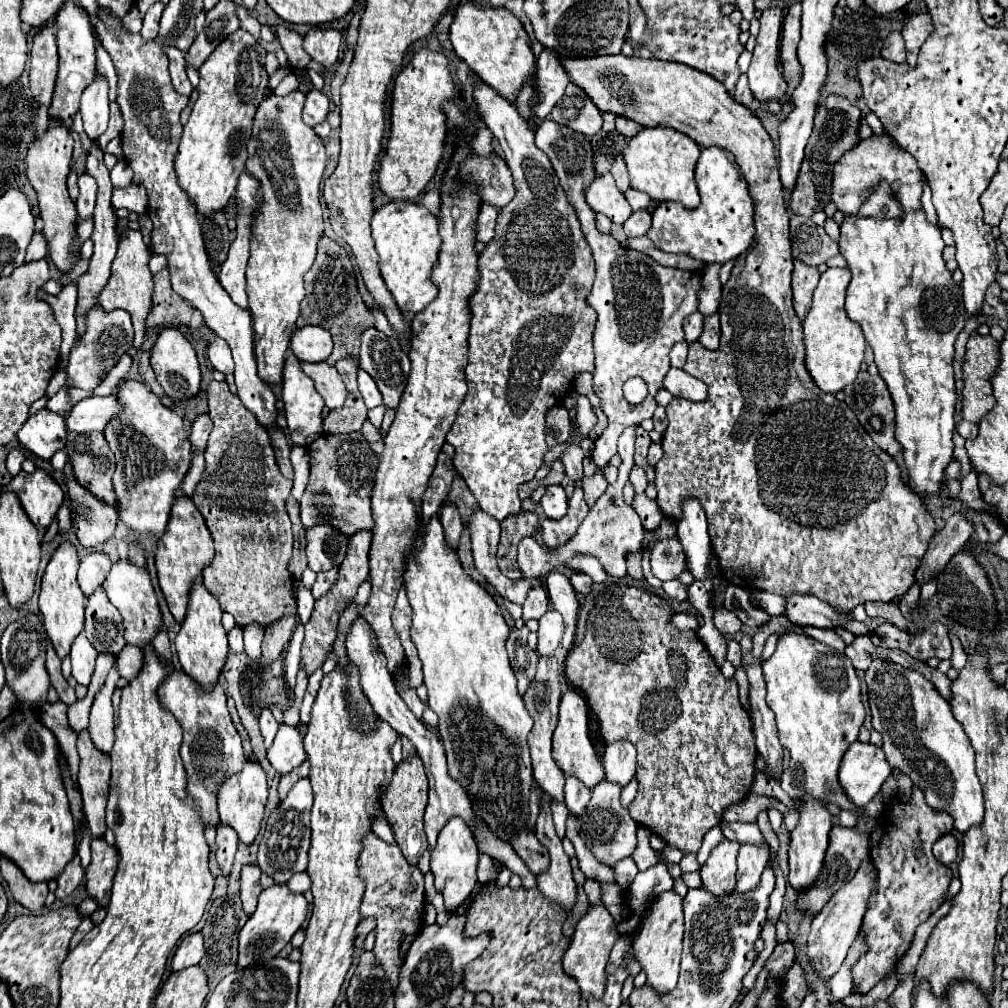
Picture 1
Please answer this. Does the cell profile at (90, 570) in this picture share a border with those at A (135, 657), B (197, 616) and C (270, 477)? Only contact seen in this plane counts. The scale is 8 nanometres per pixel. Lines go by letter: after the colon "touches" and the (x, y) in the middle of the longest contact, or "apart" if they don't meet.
A: apart
B: apart
C: apart

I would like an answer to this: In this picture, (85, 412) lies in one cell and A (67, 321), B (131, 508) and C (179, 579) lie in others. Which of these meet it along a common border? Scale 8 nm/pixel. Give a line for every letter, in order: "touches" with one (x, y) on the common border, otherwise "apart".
A: apart
B: touches (116, 414)
C: apart

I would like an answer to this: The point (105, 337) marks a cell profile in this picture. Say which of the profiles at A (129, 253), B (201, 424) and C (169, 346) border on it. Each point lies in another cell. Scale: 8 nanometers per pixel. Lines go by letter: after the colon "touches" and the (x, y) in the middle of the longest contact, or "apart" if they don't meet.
A: touches (123, 310)
B: apart
C: apart

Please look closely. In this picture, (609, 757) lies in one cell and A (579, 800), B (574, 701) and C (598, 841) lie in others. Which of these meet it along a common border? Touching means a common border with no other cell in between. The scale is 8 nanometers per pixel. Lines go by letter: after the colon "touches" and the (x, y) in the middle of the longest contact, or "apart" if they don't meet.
A: apart
B: touches (603, 767)
C: touches (614, 782)

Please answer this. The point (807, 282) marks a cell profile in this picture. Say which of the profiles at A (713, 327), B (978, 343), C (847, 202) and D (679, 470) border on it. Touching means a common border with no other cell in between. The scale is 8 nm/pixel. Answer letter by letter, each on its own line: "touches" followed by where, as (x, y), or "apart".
A: apart
B: apart
C: apart
D: touches (792, 293)

